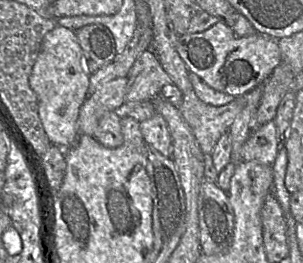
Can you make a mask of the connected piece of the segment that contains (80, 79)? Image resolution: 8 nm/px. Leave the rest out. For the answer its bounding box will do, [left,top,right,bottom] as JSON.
[29,25,90,148]

